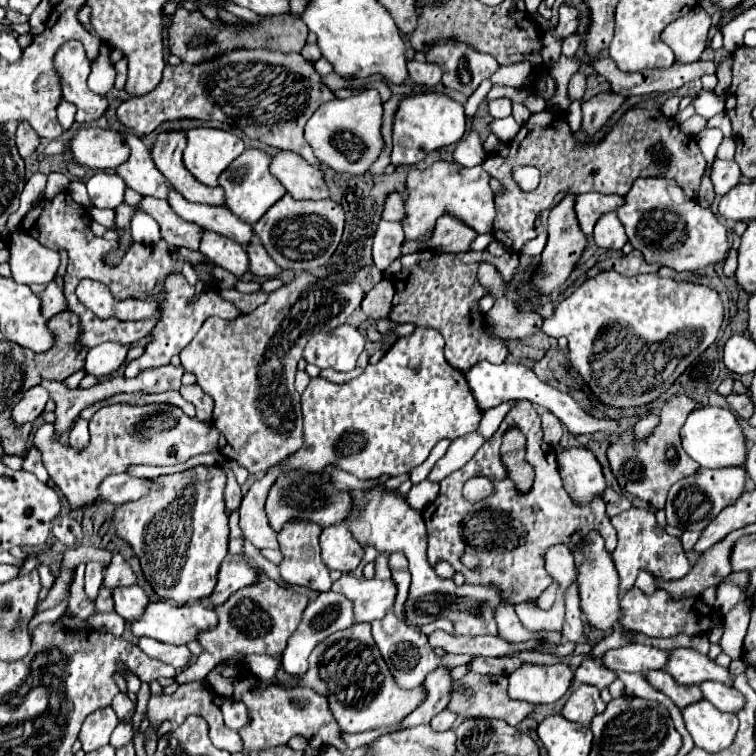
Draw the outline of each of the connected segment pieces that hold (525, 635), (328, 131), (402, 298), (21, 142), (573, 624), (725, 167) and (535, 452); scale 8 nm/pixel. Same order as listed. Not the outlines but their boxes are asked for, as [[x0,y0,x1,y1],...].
[[496,606,561,644],[304,88,384,174],[390,252,518,370],[16,122,40,158],[562,582,588,642],[710,158,740,196],[422,400,616,604]]

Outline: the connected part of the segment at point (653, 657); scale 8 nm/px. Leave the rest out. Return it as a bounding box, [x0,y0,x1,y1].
[602,644,668,672]

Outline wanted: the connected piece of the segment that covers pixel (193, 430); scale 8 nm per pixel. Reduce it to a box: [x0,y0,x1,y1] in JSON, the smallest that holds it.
[34,404,220,508]

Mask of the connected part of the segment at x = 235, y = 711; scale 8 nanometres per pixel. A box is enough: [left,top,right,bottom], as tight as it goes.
[220,700,246,730]

